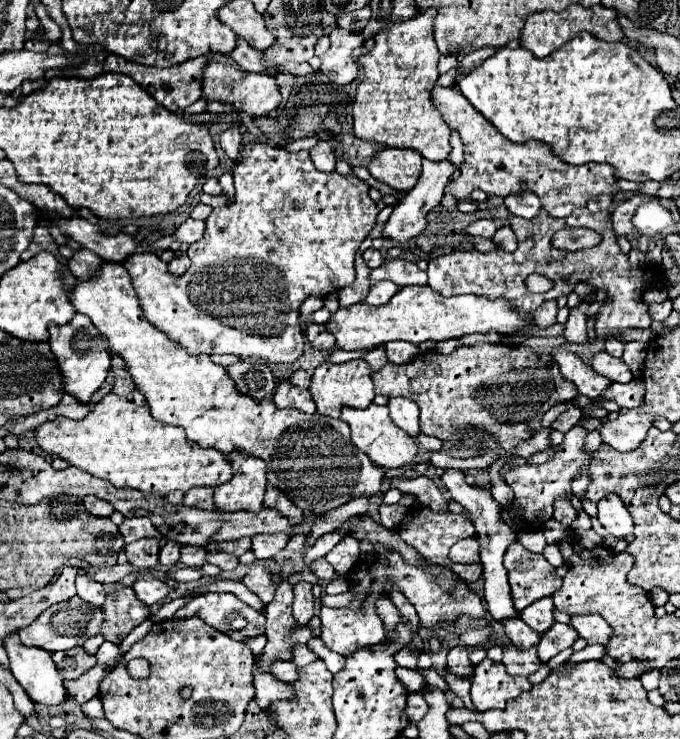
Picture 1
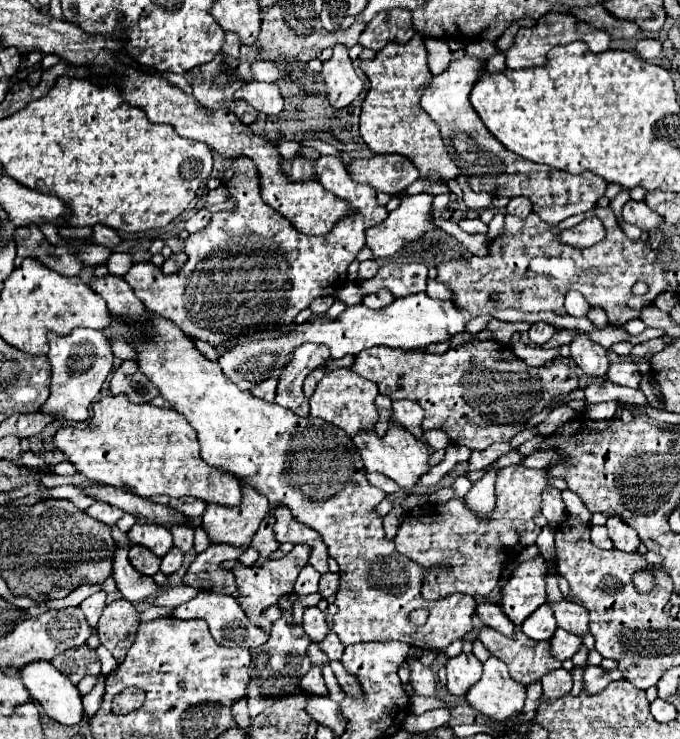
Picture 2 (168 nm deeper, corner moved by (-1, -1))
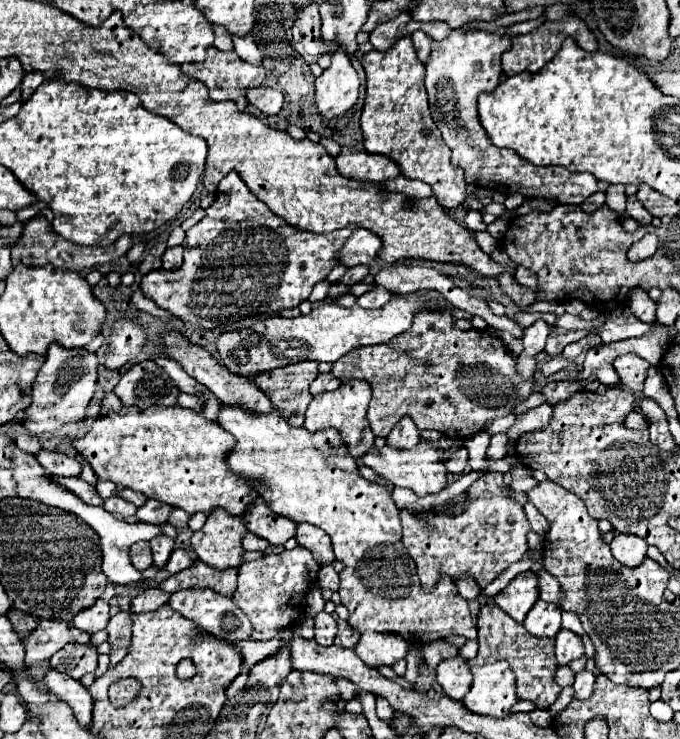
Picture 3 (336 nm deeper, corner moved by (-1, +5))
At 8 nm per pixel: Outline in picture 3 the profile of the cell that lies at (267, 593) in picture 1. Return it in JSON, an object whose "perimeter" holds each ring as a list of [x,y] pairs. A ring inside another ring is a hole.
{"perimeter":[[[302,546],[280,554],[264,554],[260,560],[244,562],[242,568],[238,568],[238,588],[232,600],[250,618],[254,640],[270,640],[280,628],[292,626],[300,618],[298,614],[306,604],[308,590],[316,584],[318,570],[320,566],[314,562],[312,554]]]}

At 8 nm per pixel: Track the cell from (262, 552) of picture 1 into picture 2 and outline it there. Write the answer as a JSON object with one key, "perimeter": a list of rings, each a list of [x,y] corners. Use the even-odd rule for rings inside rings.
{"perimeter":[[[268,514],[264,520],[262,520],[262,524],[260,524],[260,528],[258,528],[258,532],[254,534],[254,538],[252,538],[252,546],[260,552],[260,556],[264,556],[264,558],[268,558],[274,550],[278,550],[278,546],[280,546],[280,542],[276,540],[276,536],[274,536],[274,522],[276,522],[276,518],[272,516],[272,514]]]}

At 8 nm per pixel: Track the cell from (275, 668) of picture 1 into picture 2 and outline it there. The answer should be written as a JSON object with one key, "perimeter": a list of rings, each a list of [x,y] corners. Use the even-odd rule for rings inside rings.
{"perimeter":[[[311,666],[308,673],[301,678],[299,686],[309,690],[312,694],[324,696],[328,694],[321,669],[318,666]]]}

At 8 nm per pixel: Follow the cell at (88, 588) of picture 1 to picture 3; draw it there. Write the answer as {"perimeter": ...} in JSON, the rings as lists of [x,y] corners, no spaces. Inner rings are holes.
{"perimeter":[[[98,598],[90,608],[84,608],[74,616],[74,626],[82,632],[98,632],[104,630],[108,624],[108,602],[104,598]]]}

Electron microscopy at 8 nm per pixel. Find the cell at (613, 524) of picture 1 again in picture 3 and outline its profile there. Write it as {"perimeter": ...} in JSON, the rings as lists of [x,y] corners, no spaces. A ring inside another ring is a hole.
{"perimeter":[[[612,530],[614,540],[610,544],[612,554],[618,562],[626,564],[626,566],[638,566],[644,558],[646,558],[646,540],[638,538],[638,536],[630,536],[630,534],[622,534]]]}

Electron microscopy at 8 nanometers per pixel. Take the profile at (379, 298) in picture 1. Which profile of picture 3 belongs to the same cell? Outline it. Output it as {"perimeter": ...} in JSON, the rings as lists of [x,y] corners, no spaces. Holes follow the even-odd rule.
{"perimeter":[[[374,286],[372,290],[368,290],[366,294],[362,294],[358,298],[358,304],[362,308],[382,308],[390,298],[392,298],[392,292],[390,290],[382,288],[382,286]]]}

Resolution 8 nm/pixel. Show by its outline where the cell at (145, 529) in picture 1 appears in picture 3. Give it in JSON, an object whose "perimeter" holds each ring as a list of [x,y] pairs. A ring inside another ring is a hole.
{"perimeter":[[[156,536],[154,540],[150,540],[150,548],[154,554],[154,566],[164,566],[174,550],[174,540],[168,536]]]}

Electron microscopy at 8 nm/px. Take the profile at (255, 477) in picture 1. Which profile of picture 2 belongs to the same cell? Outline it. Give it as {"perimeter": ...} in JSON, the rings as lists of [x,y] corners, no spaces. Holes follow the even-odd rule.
{"perimeter":[[[246,482],[240,484],[240,506],[206,506],[206,512],[202,516],[202,528],[206,530],[210,544],[230,544],[248,548],[262,518],[270,512],[270,508],[266,506],[266,498],[262,498],[256,490],[250,490]]]}

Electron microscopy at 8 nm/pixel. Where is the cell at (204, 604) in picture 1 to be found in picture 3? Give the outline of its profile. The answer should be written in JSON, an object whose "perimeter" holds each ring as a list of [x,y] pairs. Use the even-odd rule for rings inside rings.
{"perimeter":[[[190,588],[190,590],[178,590],[172,594],[170,602],[168,602],[176,612],[180,612],[184,618],[194,620],[200,628],[204,628],[206,632],[212,632],[214,636],[228,640],[228,642],[238,642],[238,640],[248,640],[252,638],[252,624],[250,620],[244,616],[244,612],[240,608],[236,608],[236,604],[232,602],[232,598],[228,596],[220,596],[208,588],[200,590],[200,588]]]}

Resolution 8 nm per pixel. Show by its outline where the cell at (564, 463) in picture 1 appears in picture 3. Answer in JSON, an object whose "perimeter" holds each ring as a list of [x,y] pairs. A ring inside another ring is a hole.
{"perimeter":[[[486,472],[482,474],[468,490],[468,502],[466,510],[462,514],[438,514],[438,512],[400,512],[402,520],[402,544],[408,550],[410,558],[416,562],[418,576],[420,576],[420,586],[424,590],[434,590],[438,584],[438,578],[442,574],[456,578],[456,576],[472,576],[480,588],[486,588],[500,572],[504,572],[510,564],[518,562],[524,552],[528,552],[528,532],[530,532],[530,522],[526,518],[524,506],[520,506],[512,496],[512,488],[504,484],[500,472]]]}

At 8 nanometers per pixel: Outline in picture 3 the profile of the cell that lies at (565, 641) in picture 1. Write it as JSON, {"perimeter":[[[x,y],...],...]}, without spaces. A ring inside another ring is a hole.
{"perimeter":[[[560,630],[556,636],[556,658],[558,664],[568,664],[574,658],[584,656],[584,644],[582,638],[570,630]]]}

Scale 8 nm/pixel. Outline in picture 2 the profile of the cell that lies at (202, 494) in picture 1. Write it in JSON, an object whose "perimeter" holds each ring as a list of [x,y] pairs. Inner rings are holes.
{"perimeter":[[[172,498],[168,502],[168,506],[174,508],[176,512],[180,512],[182,516],[186,516],[188,520],[200,518],[204,514],[204,508],[206,508],[206,504],[198,502],[196,498]]]}

